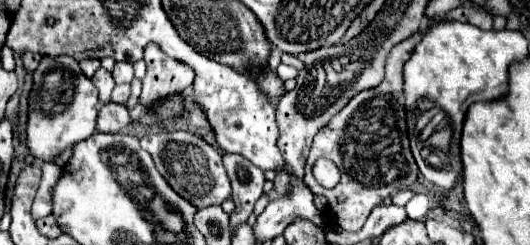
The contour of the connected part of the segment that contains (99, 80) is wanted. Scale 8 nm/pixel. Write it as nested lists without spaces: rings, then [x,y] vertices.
[[[100,67],[100,69],[94,73],[92,81],[94,81],[94,85],[96,85],[98,91],[100,91],[100,103],[102,103],[102,105],[110,103],[110,93],[112,93],[112,89],[114,89],[114,85],[116,85],[114,79],[112,79],[112,73]]]

